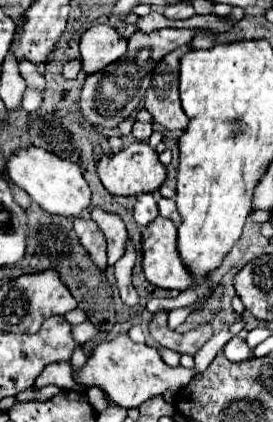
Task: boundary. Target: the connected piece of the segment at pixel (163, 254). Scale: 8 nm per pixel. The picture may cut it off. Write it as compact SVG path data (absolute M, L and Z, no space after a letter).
M158 216L142 230L144 274L148 282L164 290L184 292L194 284L178 254L178 228L168 218Z

